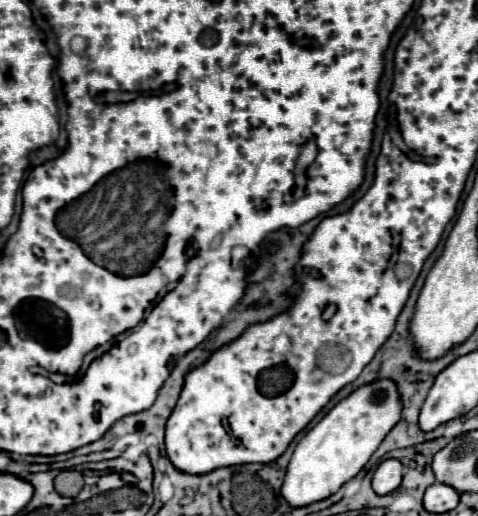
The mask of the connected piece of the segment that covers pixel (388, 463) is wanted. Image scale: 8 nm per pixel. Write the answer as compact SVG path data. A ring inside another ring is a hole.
M383 460L373 474L373 490L379 496L391 494L401 486L403 480L403 464L395 460Z

